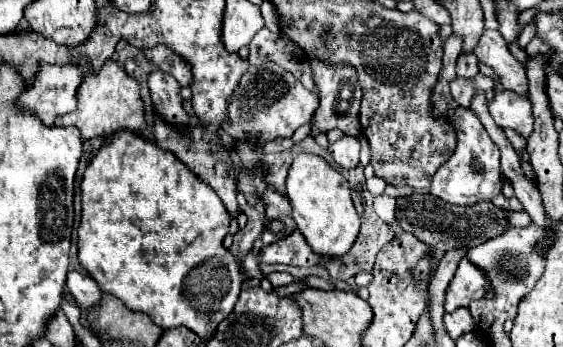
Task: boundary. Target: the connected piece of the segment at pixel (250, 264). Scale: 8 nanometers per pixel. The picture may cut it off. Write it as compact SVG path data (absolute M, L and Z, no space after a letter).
M249 253L249 255L245 257L245 261L243 261L243 267L245 267L245 273L247 273L249 277L257 277L257 279L263 279L263 275L261 275L261 271L259 271L259 263L257 263L257 257L255 257L253 253Z

